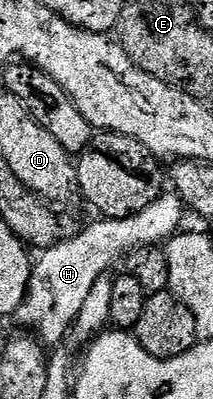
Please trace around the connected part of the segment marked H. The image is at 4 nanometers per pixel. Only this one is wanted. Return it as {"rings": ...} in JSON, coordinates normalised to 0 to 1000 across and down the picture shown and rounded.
{"rings":[[[751,484],[746,496],[653,536],[460,551],[413,576],[376,574],[300,607],[197,629],[150,664],[127,744],[80,784],[80,802],[127,825],[113,830],[160,830],[207,865],[282,865],[319,845],[441,707],[498,689],[573,637],[596,642],[657,622],[742,619],[728,617],[742,607],[779,609],[845,584],[869,509],[836,484],[798,484]]]}

